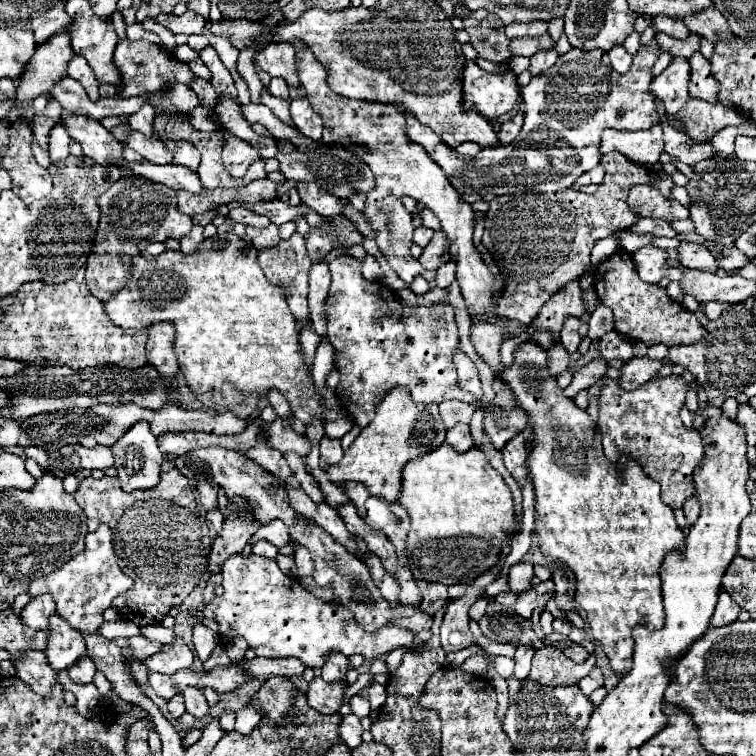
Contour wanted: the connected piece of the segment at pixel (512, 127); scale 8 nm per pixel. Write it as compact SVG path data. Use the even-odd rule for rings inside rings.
M517 112L513 120L501 124L501 130L499 130L499 142L501 144L511 144L517 138L517 134L519 134L519 130L523 126L523 118L525 118L523 112Z

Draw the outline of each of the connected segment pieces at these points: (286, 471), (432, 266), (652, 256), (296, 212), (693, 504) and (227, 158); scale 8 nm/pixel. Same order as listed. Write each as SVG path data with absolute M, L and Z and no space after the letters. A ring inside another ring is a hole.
M259 438L257 444L255 444L251 450L247 450L247 458L255 460L257 464L261 464L265 470L277 474L279 480L287 480L287 478L293 476L293 470L291 470L289 464L285 462L283 454L277 452L277 450L267 448L267 446L263 444L263 438Z
M435 232L435 236L431 238L431 242L423 248L423 254L419 258L419 262L427 268L427 270L437 270L441 264L449 262L451 256L447 254L447 238L443 238L443 232Z
M643 246L635 254L635 268L639 270L639 276L647 282L659 282L663 276L669 276L671 280L681 280L681 270L667 266L669 254L655 246Z
M273 200L273 202L259 202L255 206L249 206L253 212L259 212L267 216L275 224L285 224L285 222L295 222L297 218L303 218L305 212L309 210L305 204L301 206L289 206L283 200Z
M695 490L693 496L691 496L691 498L685 502L685 506L683 506L683 512L685 512L687 520L689 520L689 526L697 520L699 510L701 510L701 504L699 504L699 494L697 494L697 490Z
M221 130L221 132L223 132L223 150L221 150L223 166L233 178L243 178L247 168L255 160L259 160L261 154L257 152L255 146L233 136L229 130Z

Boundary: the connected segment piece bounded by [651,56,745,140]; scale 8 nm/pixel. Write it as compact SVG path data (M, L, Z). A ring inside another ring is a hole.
M675 56L671 60L671 64L659 76L655 76L655 80L651 82L651 92L655 94L655 98L663 100L667 116L681 118L685 122L685 130L693 140L703 140L703 138L715 134L717 130L721 130L725 126L739 126L745 122L745 116L733 108L725 108L723 104L709 104L709 102L691 98L689 96L689 82L691 82L689 60Z

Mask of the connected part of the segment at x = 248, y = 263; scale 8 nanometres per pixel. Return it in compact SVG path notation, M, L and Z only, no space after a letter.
M237 236L223 240L208 238L193 254L165 250L159 256L135 256L131 266L131 282L105 302L109 320L123 328L147 328L153 322L171 320L175 324L175 354L179 368L183 370L191 390L209 398L207 402L211 410L235 410L233 404L237 398L237 414L249 416L257 410L257 400L265 396L267 390L277 388L285 394L291 412L303 424L323 418L325 398L317 392L311 370L303 360L297 320L289 312L285 288L271 284L265 278L257 264L257 250L249 240L241 240Z

